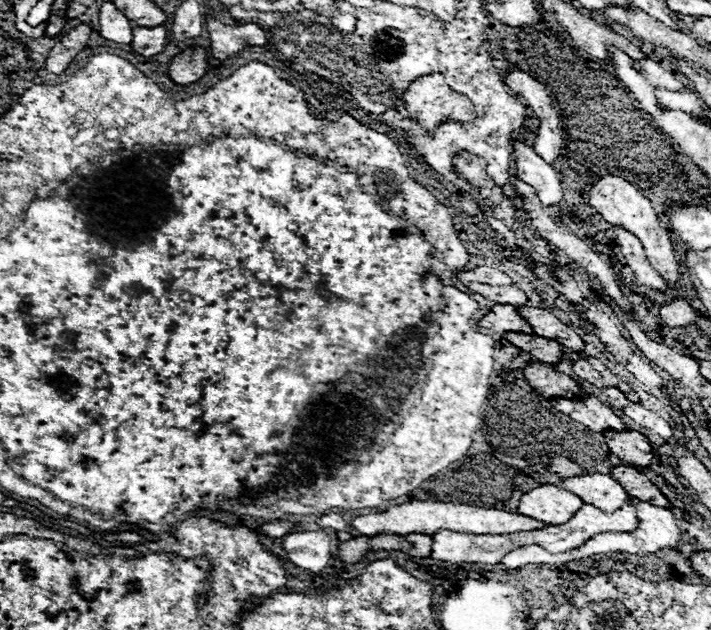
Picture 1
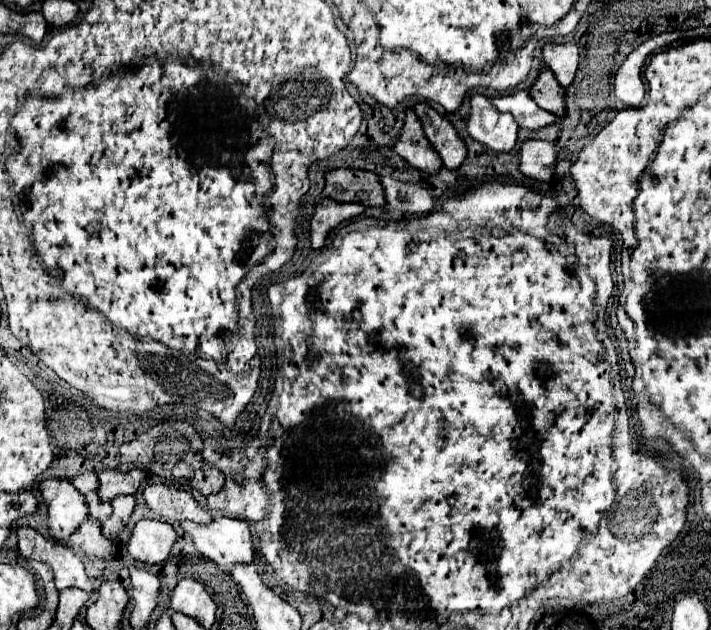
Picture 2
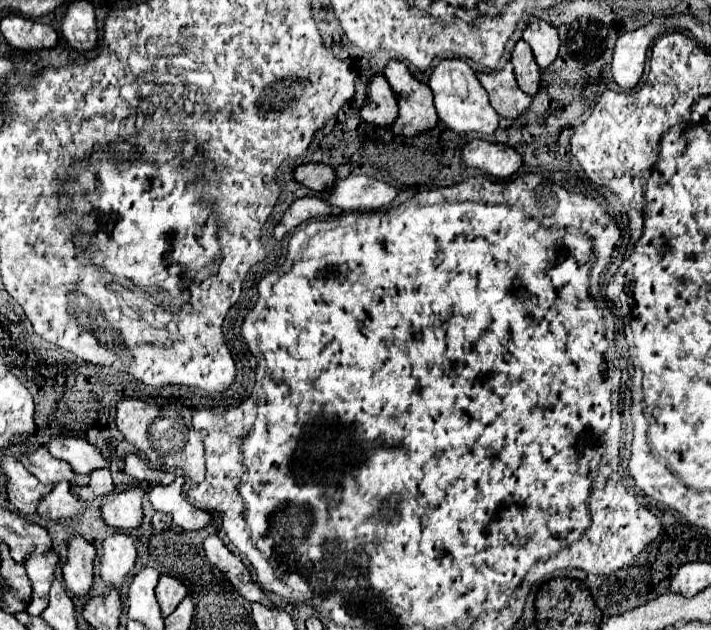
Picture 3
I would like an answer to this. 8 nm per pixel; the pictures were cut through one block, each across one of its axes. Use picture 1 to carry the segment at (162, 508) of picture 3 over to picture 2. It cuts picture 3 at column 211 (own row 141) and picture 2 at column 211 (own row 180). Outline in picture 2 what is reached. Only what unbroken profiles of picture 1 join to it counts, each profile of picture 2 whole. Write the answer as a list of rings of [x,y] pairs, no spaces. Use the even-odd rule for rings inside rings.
[[[218,516],[212,524],[182,522],[182,528],[192,536],[198,552],[218,566],[234,568],[236,564],[254,562],[254,544],[248,522]]]

